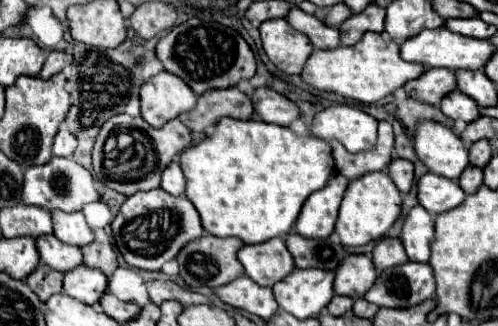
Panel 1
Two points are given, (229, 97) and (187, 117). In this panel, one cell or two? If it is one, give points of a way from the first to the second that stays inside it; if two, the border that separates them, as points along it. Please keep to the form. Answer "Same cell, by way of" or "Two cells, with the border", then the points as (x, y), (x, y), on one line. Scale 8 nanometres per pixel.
Same cell, by way of (208, 102)

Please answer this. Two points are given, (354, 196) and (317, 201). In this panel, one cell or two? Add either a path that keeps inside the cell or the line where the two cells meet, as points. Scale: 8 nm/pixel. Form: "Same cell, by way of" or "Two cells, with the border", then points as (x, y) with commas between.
Two cells, with the border (335, 232), (335, 223), (338, 217), (339, 207), (342, 203), (342, 198), (344, 192), (346, 191), (346, 188), (348, 187), (349, 181)

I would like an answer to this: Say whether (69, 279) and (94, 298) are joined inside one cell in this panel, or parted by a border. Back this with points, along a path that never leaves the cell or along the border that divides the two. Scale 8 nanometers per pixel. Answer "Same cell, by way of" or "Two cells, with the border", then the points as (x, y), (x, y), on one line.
Same cell, by way of (81, 290)

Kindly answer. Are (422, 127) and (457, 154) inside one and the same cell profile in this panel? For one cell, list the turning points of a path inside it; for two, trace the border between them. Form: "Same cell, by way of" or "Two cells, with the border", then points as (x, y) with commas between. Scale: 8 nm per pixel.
Same cell, by way of (453, 154)

